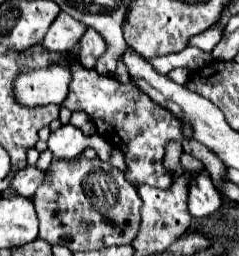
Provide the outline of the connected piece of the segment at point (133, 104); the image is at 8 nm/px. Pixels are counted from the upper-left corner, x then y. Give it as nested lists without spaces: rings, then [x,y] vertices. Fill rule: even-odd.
[[[77,61],[71,63],[71,83],[69,93],[63,101],[63,107],[69,111],[85,111],[95,123],[99,121],[97,133],[105,137],[115,147],[123,147],[127,159],[127,179],[133,185],[147,183],[151,187],[171,185],[171,177],[163,169],[161,161],[165,155],[165,145],[169,141],[184,141],[180,124],[173,115],[169,115],[163,107],[153,103],[145,93],[141,93],[133,81],[127,85],[115,81],[113,77],[99,75],[95,69],[83,69]]]

